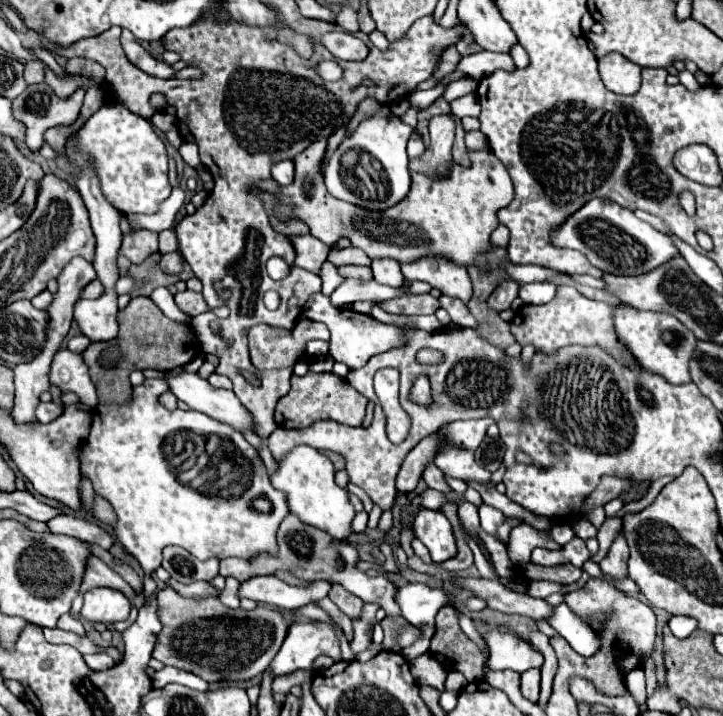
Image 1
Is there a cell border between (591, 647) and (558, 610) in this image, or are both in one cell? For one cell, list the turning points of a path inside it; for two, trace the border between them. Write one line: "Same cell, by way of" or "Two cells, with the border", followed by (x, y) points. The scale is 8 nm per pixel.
Same cell, by way of (571, 632)

